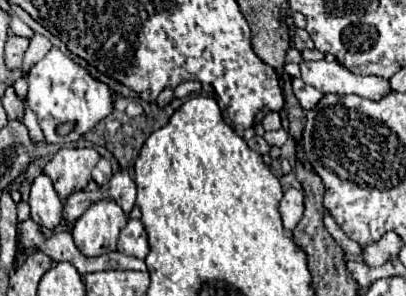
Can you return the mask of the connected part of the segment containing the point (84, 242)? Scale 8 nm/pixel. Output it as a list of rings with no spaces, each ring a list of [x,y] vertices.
[[[95,202],[73,228],[75,246],[83,256],[101,256],[113,252],[121,228],[127,224],[127,214],[117,202]]]

